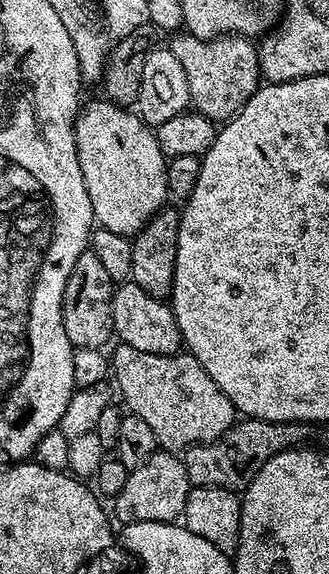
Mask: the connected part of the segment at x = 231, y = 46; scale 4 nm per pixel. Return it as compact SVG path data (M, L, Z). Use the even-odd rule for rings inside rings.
M187 32L173 33L171 38L170 49L174 56L178 56L178 64L182 64L186 72L186 84L190 84L191 105L195 113L206 116L211 122L223 124L260 89L260 55L249 39L243 36L207 39Z

